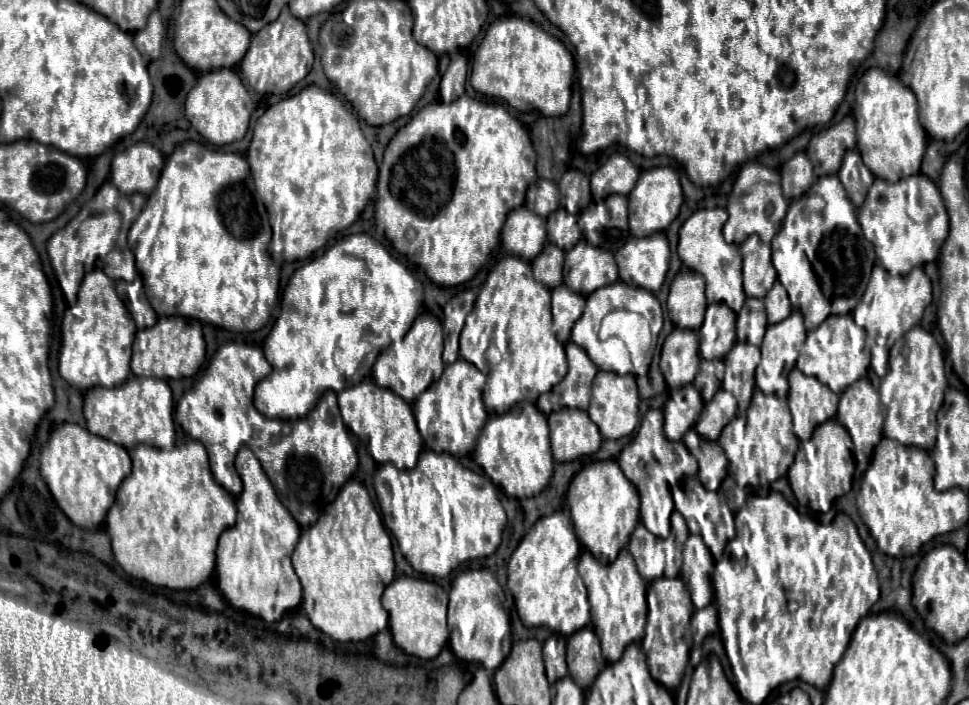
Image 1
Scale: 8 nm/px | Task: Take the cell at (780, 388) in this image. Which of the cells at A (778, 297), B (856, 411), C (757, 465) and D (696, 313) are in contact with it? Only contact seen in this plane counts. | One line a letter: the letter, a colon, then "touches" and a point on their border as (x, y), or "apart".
A: touches (780, 321)
B: apart
C: touches (770, 394)
D: apart

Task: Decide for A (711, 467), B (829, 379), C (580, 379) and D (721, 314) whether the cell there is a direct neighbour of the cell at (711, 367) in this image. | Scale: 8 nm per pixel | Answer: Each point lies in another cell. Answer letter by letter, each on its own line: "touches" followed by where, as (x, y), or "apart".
A: apart
B: apart
C: apart
D: touches (711, 359)

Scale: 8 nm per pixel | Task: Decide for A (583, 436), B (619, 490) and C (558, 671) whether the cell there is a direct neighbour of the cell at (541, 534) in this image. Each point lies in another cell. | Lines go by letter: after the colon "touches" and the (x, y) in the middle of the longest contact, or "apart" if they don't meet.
A: apart
B: touches (582, 545)
C: touches (559, 633)

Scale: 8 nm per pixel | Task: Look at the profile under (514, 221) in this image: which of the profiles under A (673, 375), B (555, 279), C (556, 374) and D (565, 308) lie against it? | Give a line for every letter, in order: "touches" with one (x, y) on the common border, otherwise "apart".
A: apart
B: touches (537, 254)
C: touches (518, 257)
D: apart

